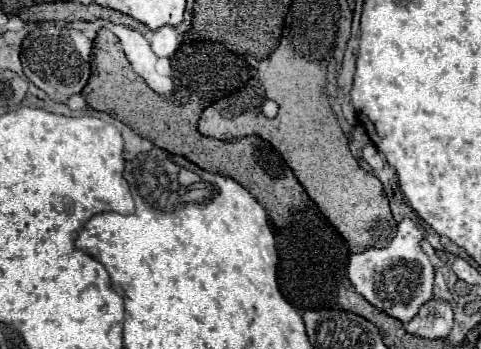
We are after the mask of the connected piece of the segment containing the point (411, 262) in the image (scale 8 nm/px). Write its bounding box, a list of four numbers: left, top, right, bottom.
[347,216,435,324]

